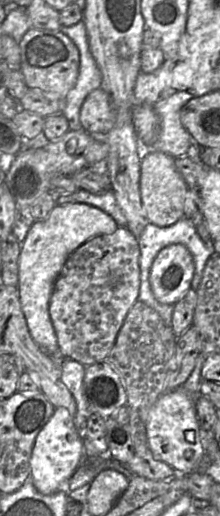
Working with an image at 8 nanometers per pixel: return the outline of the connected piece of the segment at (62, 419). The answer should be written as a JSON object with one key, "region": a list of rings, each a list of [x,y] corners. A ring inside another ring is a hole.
{"region":[[[57,407],[35,438],[30,457],[30,478],[35,488],[44,495],[50,495],[58,490],[68,493],[67,482],[82,463],[84,444],[73,418],[65,407]]]}

